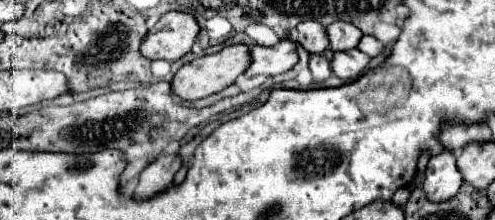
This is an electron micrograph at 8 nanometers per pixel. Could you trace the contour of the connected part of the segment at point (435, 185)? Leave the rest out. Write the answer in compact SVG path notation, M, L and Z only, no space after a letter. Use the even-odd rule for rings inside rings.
M446 150L444 154L432 156L426 168L424 192L430 202L444 202L452 198L462 186L462 174L456 168L456 156Z

